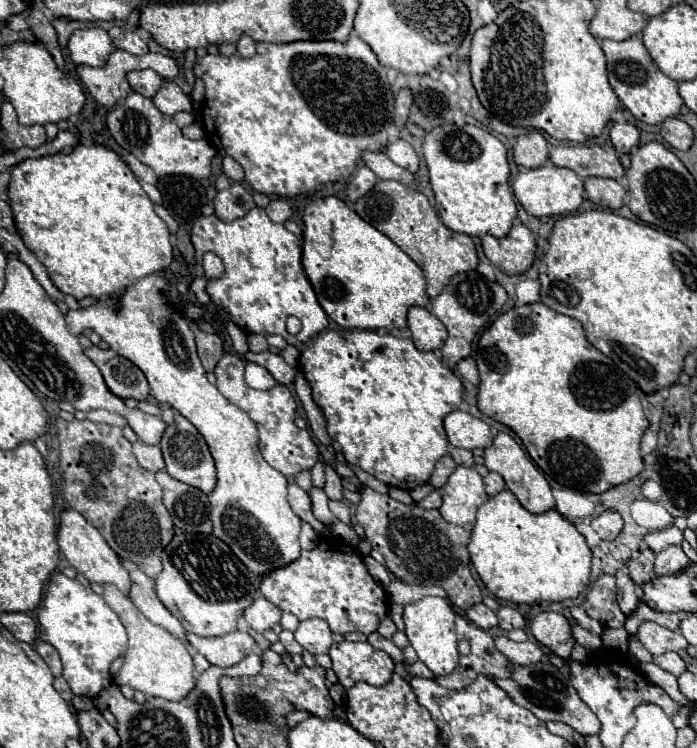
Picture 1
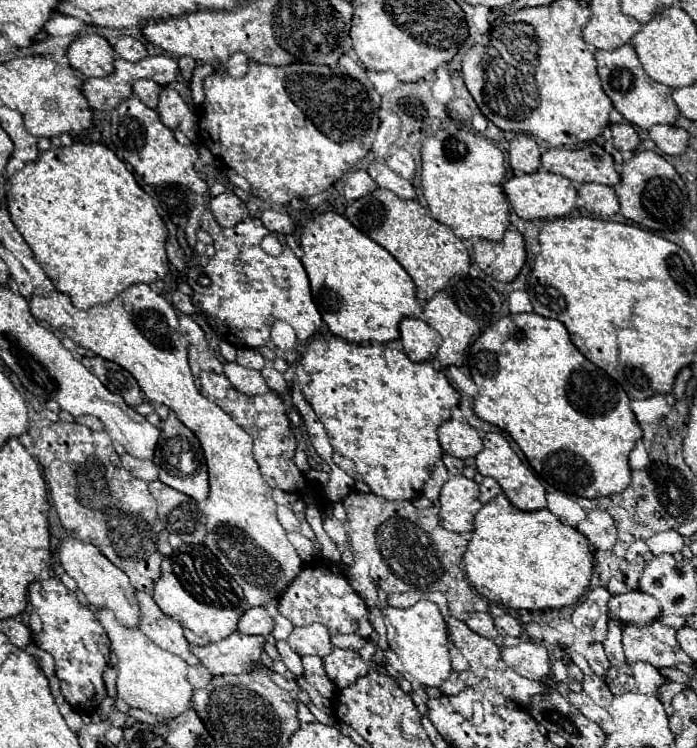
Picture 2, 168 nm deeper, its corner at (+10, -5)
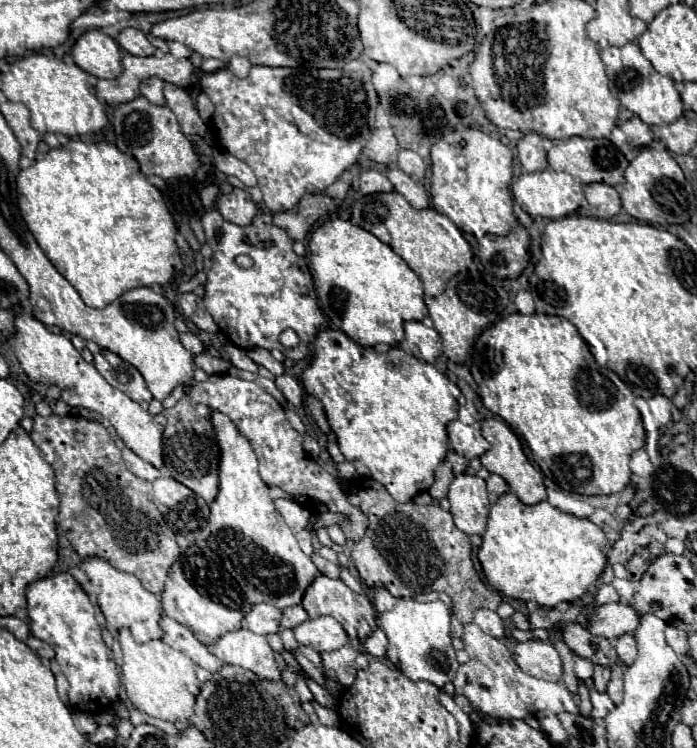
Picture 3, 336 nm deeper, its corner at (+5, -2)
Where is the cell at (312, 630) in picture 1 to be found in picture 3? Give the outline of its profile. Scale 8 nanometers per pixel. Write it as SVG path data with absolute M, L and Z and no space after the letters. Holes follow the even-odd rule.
M318 616L318 618L308 618L300 626L294 628L294 636L298 644L310 646L316 652L326 652L326 650L338 650L348 644L348 634L340 626L338 620L332 616Z

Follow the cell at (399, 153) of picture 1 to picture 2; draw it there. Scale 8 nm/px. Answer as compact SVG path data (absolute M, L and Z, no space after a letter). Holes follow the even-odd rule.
M395 149L395 151L391 151L391 155L387 157L385 163L387 163L397 175L401 175L403 179L411 179L413 173L415 173L415 161L413 161L411 153L405 151L405 149Z

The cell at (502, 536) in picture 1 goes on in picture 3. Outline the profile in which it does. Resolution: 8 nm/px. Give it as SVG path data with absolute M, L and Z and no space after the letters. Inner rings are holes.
M506 492L490 508L478 560L486 580L504 596L534 600L540 606L578 600L606 568L610 542L604 530L586 518L566 514L550 502L528 506L514 492Z

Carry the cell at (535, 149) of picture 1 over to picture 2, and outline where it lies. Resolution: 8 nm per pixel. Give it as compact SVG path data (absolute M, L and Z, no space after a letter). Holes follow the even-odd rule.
M519 133L511 141L509 165L521 173L533 173L539 169L539 147L527 133Z

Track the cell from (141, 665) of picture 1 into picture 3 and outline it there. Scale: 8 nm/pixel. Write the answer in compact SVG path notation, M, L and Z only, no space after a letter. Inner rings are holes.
M122 628L118 634L120 646L122 646L122 676L128 700L148 716L178 722L178 720L190 720L194 714L194 702L200 692L202 682L196 678L194 662L186 658L186 654L166 646L162 640L158 642L146 642L138 644L130 630Z

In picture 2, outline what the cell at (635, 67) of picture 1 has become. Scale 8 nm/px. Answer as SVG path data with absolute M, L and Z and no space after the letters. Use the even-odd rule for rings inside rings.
M629 43L621 45L613 51L595 49L595 59L597 59L597 73L603 83L603 91L611 99L613 107L629 123L633 123L641 129L651 129L657 123L673 123L675 121L675 117L679 115L679 109L677 109L675 101L671 99L671 87L653 81L645 73L635 49Z

